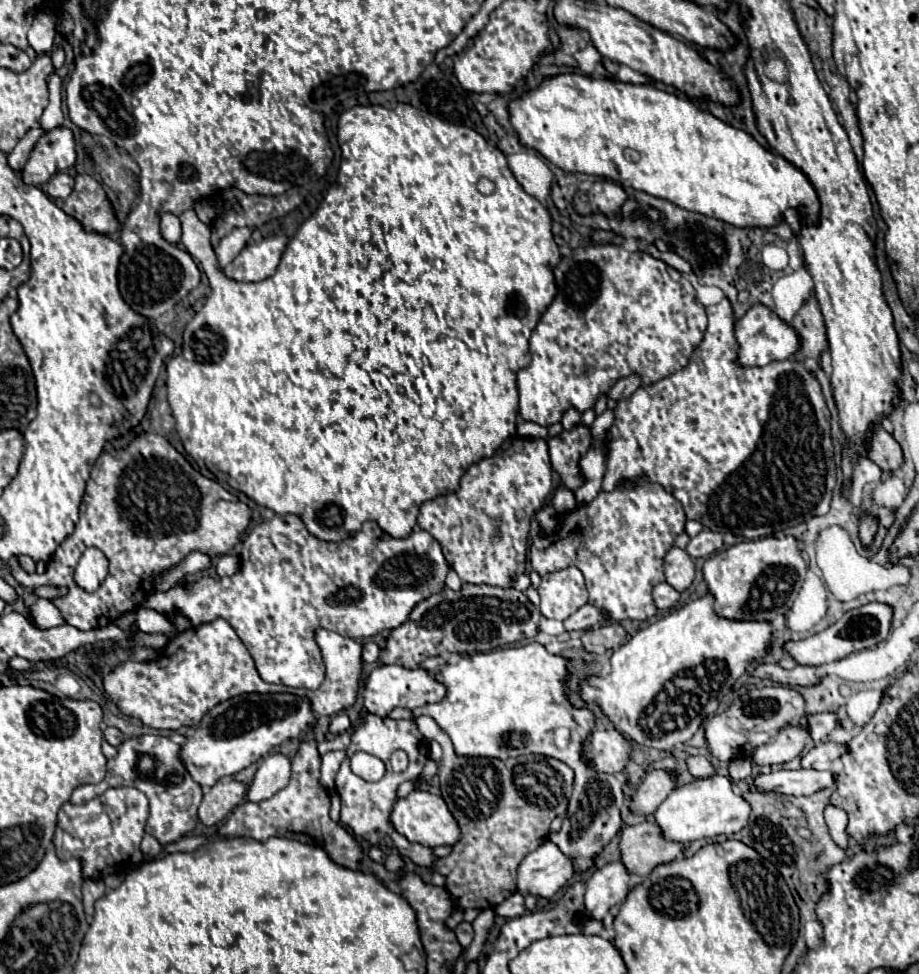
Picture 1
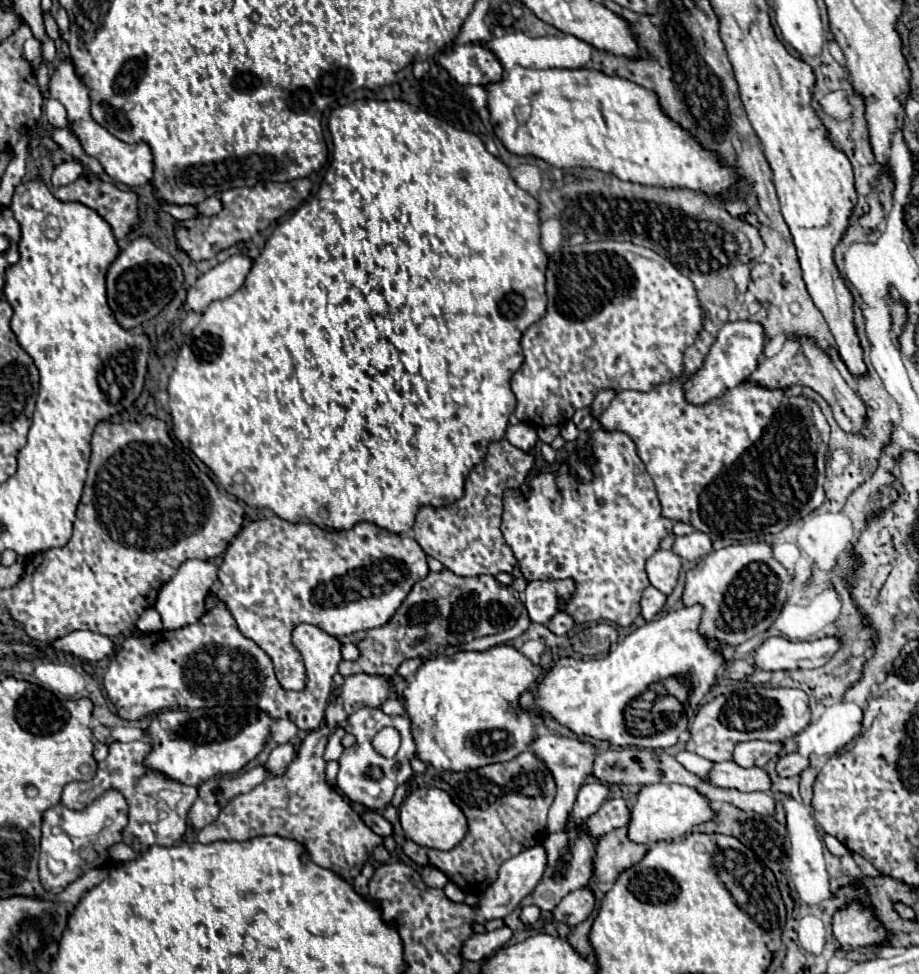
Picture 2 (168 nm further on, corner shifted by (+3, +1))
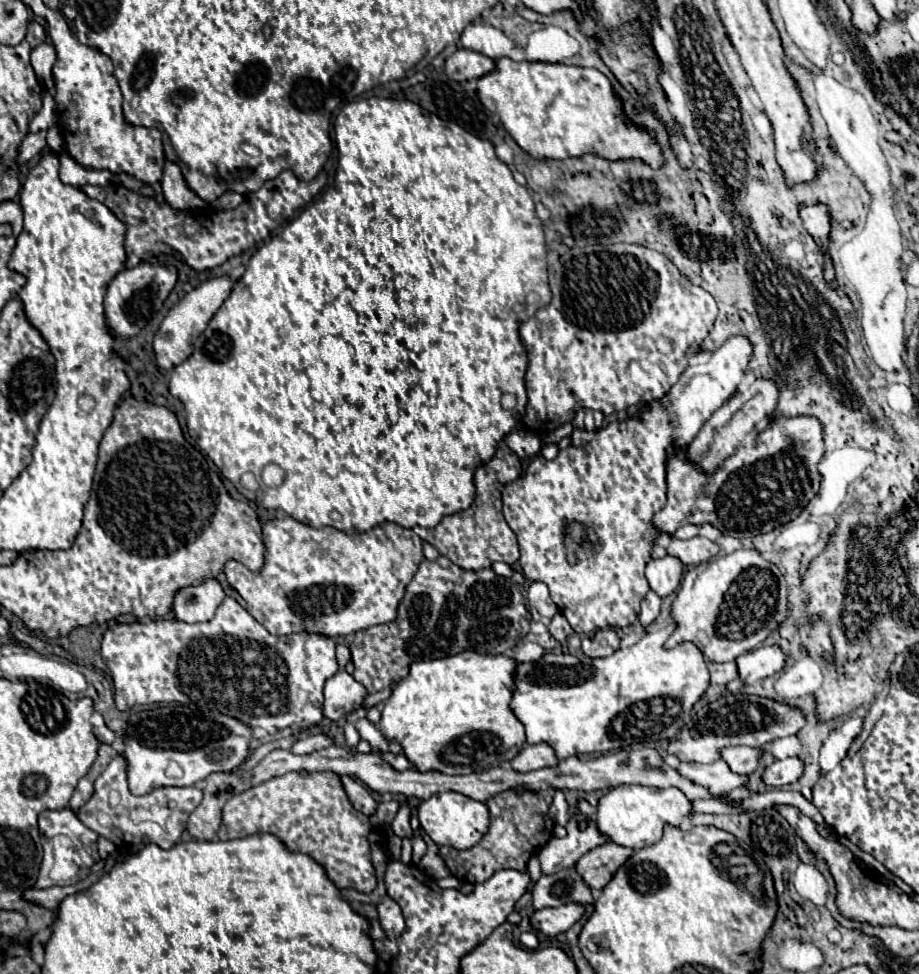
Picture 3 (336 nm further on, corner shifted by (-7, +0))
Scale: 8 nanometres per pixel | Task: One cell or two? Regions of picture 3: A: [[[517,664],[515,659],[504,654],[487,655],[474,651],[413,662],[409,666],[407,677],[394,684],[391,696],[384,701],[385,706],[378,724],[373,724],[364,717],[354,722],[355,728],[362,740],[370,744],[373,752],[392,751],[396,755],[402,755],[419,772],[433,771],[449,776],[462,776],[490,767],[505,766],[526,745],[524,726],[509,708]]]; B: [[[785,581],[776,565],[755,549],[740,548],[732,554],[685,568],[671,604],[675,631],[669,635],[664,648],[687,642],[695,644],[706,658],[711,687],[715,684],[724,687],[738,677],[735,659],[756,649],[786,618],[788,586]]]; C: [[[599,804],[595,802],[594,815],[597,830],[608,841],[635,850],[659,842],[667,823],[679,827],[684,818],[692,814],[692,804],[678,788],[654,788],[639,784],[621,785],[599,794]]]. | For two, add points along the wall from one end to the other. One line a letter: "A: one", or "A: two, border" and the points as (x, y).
A: two, border (376, 724), (382, 735), (389, 742), (395, 740), (400, 745), (402, 754)
B: two, border (706, 661), (720, 662), (733, 662)
C: one

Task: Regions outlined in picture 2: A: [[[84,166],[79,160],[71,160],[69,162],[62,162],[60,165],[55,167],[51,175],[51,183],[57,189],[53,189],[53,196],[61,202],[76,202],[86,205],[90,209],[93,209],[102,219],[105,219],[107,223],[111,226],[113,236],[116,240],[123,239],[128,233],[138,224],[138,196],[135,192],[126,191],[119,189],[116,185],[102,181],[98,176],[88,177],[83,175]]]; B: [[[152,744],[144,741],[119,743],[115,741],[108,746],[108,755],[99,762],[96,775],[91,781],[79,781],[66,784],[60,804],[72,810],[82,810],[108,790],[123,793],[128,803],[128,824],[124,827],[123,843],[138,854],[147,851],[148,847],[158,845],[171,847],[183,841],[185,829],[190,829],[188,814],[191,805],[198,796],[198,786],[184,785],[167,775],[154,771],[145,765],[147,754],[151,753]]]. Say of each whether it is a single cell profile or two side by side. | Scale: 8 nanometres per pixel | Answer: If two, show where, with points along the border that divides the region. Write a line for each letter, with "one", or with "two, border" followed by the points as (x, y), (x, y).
A: two, border (83, 175), (68, 184), (56, 187)
B: one

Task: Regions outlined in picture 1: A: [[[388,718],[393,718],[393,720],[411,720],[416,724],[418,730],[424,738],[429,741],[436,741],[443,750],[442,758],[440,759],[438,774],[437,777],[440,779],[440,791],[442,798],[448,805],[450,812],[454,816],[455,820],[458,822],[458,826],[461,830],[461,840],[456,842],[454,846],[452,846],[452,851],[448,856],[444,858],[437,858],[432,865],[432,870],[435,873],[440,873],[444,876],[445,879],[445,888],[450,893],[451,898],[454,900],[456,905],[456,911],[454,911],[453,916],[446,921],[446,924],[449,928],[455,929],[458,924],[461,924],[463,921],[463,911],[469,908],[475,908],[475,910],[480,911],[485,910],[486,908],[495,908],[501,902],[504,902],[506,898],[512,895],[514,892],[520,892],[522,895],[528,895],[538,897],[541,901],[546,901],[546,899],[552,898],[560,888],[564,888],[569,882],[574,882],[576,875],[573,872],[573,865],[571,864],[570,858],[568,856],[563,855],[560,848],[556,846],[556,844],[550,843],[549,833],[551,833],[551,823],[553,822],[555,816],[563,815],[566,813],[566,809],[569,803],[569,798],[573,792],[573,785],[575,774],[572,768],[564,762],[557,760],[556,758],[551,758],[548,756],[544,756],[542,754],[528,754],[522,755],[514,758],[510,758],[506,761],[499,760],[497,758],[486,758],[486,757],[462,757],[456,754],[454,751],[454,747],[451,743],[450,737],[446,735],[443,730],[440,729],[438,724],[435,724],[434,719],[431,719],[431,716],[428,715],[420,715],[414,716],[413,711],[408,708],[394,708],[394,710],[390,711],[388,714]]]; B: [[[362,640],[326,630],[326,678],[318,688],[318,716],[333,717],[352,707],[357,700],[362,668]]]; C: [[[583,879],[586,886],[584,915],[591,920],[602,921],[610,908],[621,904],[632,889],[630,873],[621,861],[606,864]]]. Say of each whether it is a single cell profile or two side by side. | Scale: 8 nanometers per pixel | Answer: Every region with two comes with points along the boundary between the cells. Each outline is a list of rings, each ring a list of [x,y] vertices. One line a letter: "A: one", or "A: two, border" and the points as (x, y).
A: two, border (548, 839), (530, 851), (517, 864), (514, 876), (514, 887), (517, 891)
B: one
C: one

